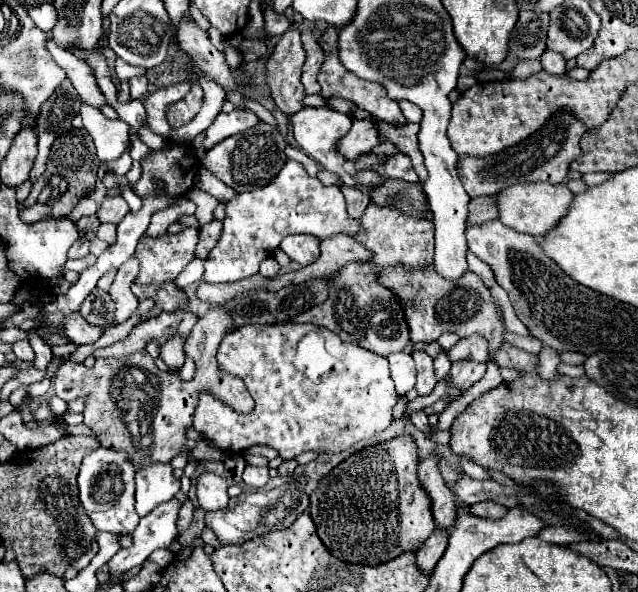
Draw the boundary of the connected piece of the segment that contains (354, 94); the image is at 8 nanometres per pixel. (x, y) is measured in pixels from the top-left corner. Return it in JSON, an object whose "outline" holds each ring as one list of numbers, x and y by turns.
{"outline":[[329,27,321,37,319,37,319,43,325,51,325,63,319,71,319,85,321,85,321,95,325,99,329,97,341,97,341,99,347,99,351,101,353,105,357,105,359,109,367,111,369,115,373,115,375,119,379,121,385,121,389,125,395,125,395,127,403,127,407,125,407,121,403,119,403,113,399,109,399,103,389,99,387,97,387,91,383,91,383,87,379,87,379,83,371,83,371,81,365,81,365,79,359,79,357,75,353,75,351,71,347,71,341,61,339,61,339,53,337,53,337,29,335,27]]}

